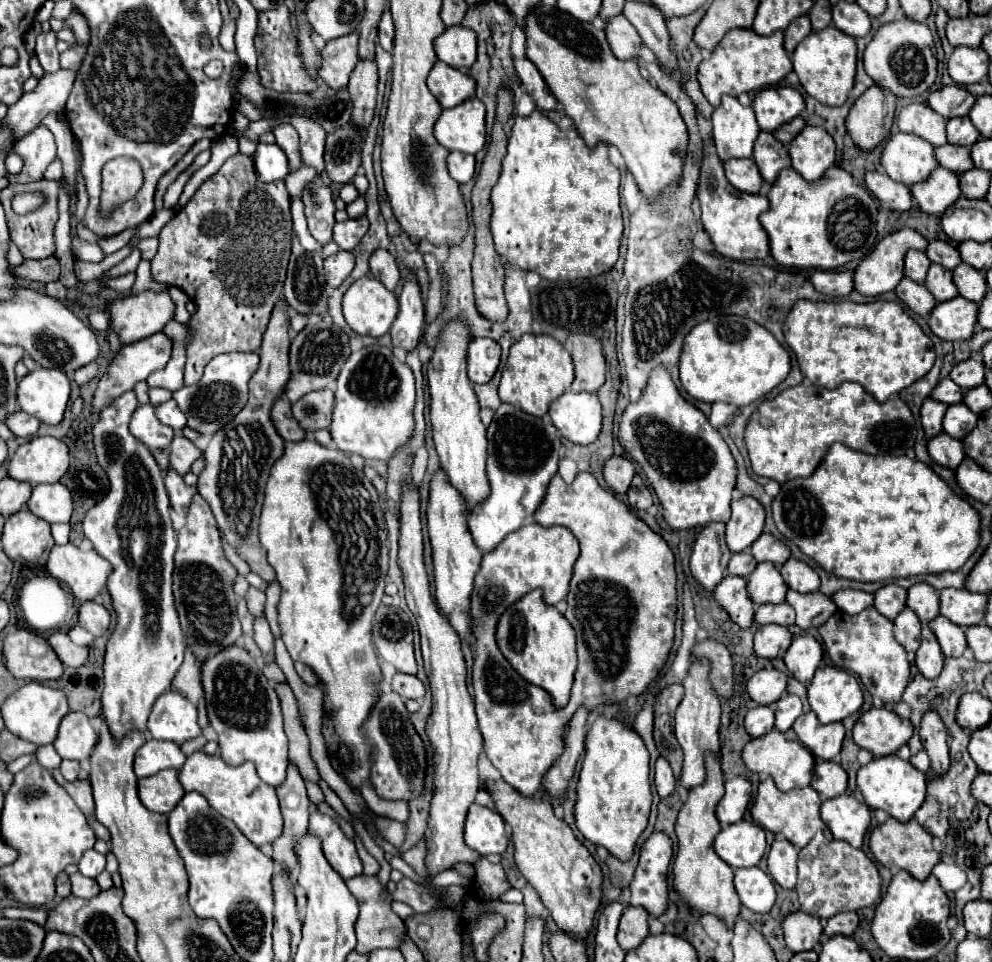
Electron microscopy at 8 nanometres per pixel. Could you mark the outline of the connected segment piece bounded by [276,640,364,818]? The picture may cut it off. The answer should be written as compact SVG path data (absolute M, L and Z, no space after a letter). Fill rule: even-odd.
M276 640L276 664L278 664L278 666L282 668L282 672L286 674L286 680L288 680L288 684L290 684L290 688L292 688L296 700L298 700L300 722L302 722L302 728L304 728L308 740L310 740L310 754L312 754L316 766L318 766L320 776L330 784L330 788L336 790L336 794L342 798L342 802L346 804L346 808L348 808L350 812L354 812L358 818L362 818L362 808L364 808L362 798L358 798L358 794L352 794L352 790L348 788L348 784L338 776L338 772L332 768L330 760L326 758L326 744L324 744L324 738L322 738L322 716L324 716L324 708L322 708L322 706L324 706L324 694L322 694L322 690L320 690L318 686L308 686L308 684L302 682L302 678L300 678L300 676L296 674L296 670L294 670L294 662L292 662L292 658L290 658L290 654L288 654L288 650L286 650L286 646L284 646L282 640Z

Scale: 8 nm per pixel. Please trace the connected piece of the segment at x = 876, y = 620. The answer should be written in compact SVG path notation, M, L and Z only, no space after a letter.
M874 606L862 610L860 614L846 614L838 610L818 628L818 632L838 668L854 672L872 696L890 700L886 704L896 704L900 700L910 680L910 662L906 658L906 650L892 634L892 620L882 616Z

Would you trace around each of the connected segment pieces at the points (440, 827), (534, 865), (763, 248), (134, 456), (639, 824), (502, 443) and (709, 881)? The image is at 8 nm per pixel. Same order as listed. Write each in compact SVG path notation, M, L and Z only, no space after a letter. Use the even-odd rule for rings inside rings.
M408 484L404 488L402 506L400 506L400 554L398 564L404 574L406 584L406 602L410 612L416 616L420 628L420 644L422 644L422 658L424 670L430 680L432 688L432 714L426 724L426 732L432 740L436 750L436 794L430 806L430 818L426 828L426 866L428 874L438 874L448 870L456 862L470 862L474 864L480 856L478 852L470 850L464 842L464 820L468 806L474 802L474 796L480 786L478 778L478 754L482 748L482 736L478 732L478 720L474 712L474 700L466 690L466 664L460 650L460 638L456 630L448 624L448 620L438 612L436 600L430 592L428 574L422 560L422 524L420 524L420 504L418 504L418 488L416 484Z
M504 780L484 782L490 798L494 800L498 812L512 828L514 858L522 876L536 888L548 914L554 918L556 926L570 934L574 940L586 940L592 932L594 914L602 900L602 870L592 858L592 854L578 842L570 826L556 818L552 804L548 800L534 800L520 796L516 788Z
M712 138L704 140L704 160L700 168L700 182L698 182L698 200L700 200L700 220L704 230L708 232L710 240L716 246L716 252L732 258L732 260L762 260L770 256L768 252L768 234L758 222L758 216L768 210L768 198L762 194L746 194L732 184L724 176L722 160L716 156L716 148Z
M126 392L116 398L106 410L100 412L100 420L94 424L94 452L98 464L104 468L110 480L110 490L104 500L84 516L82 530L84 536L94 544L94 550L112 564L108 576L108 592L116 612L116 628L108 638L106 656L104 656L104 694L102 708L106 722L120 740L128 730L138 728L146 730L146 720L152 710L152 704L160 694L170 690L170 682L178 672L184 658L182 628L178 622L178 612L172 596L172 572L174 572L174 552L176 552L176 532L170 520L170 500L164 488L164 476L156 464L150 450L136 440L130 430L132 412L138 408L134 392Z
M598 716L586 736L586 756L578 780L576 826L586 840L604 846L620 862L634 854L636 840L648 824L652 794L648 780L648 750L642 738L622 722ZM646 768L646 780L644 780Z
M502 404L496 410L488 428L486 472L490 494L484 498L484 502L476 504L468 516L470 534L482 552L494 550L500 540L504 540L510 532L520 530L524 520L534 516L546 496L552 476L558 470L560 448L560 434L548 416L528 416L510 404Z
M708 756L708 780L700 784L700 788L690 788L684 806L680 808L676 820L676 836L678 836L678 854L674 860L674 888L682 896L682 900L700 910L702 914L714 914L722 918L730 928L740 910L740 898L734 890L734 870L724 864L712 852L712 840L720 832L720 824L716 820L716 804L724 794L724 774L722 774L722 756Z

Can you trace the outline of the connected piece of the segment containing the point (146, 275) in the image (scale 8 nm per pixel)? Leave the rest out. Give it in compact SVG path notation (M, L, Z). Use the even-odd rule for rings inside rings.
M146 260L140 262L138 270L136 270L136 280L131 289L131 294L144 292L144 290L154 290L154 292L168 292L170 284L160 284L156 280L152 280L152 272L150 272L150 264Z

